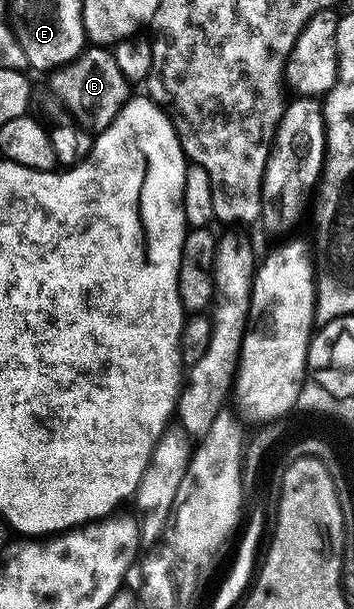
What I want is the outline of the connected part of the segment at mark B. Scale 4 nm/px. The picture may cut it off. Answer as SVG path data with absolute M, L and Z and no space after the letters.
M91 45L71 64L50 72L51 91L71 111L76 111L88 132L98 133L115 119L129 98L127 78L117 69L114 54L106 46Z

